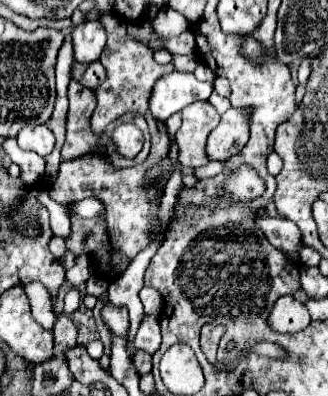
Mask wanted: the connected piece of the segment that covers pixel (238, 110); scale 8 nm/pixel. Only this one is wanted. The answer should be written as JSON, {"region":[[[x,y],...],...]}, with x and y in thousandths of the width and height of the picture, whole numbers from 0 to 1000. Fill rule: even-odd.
{"region":[[[704,270],[680,285],[674,311],[643,331],[631,356],[637,402],[698,402],[759,351],[771,270]]]}

